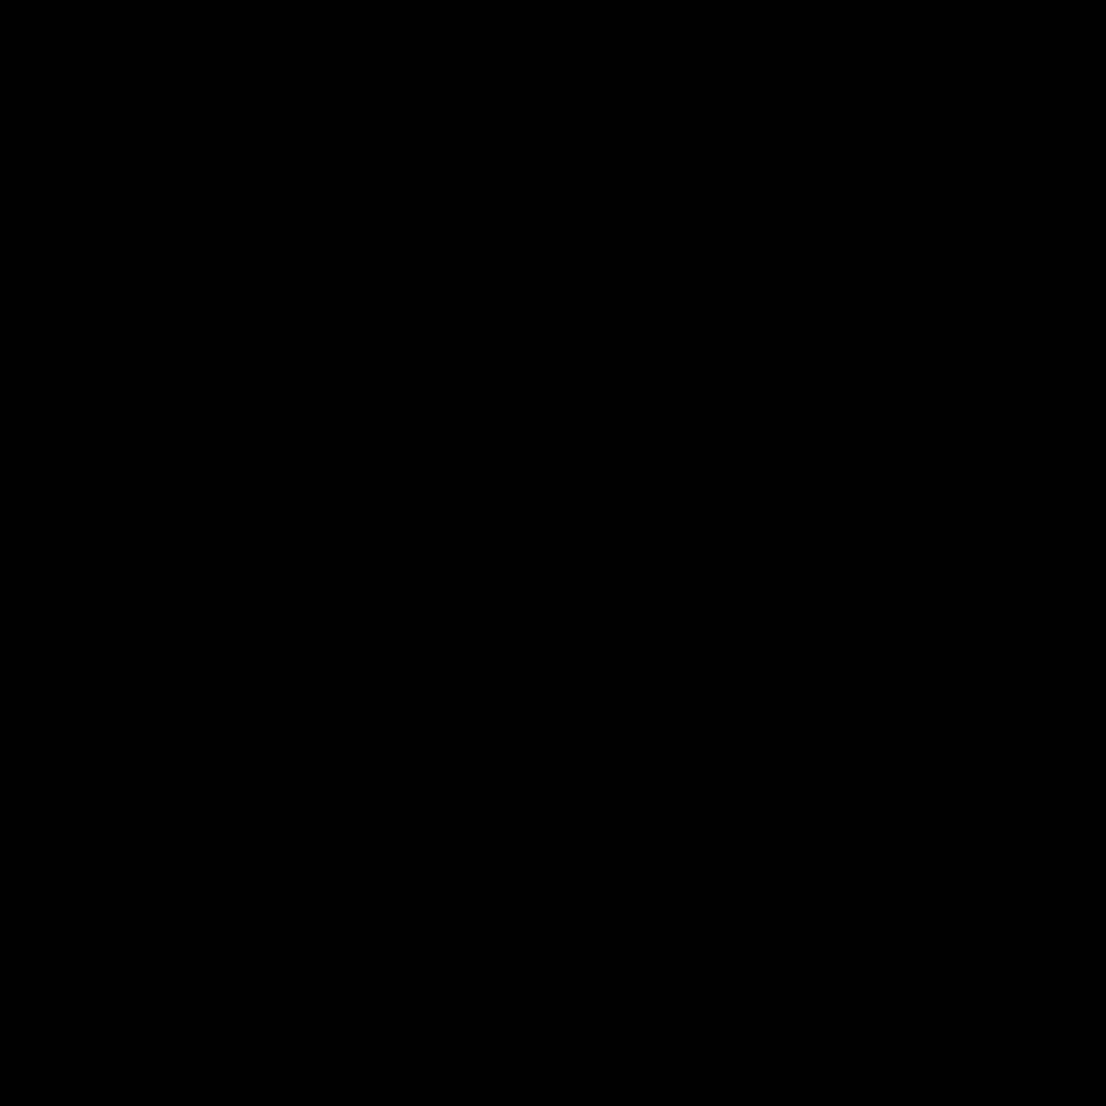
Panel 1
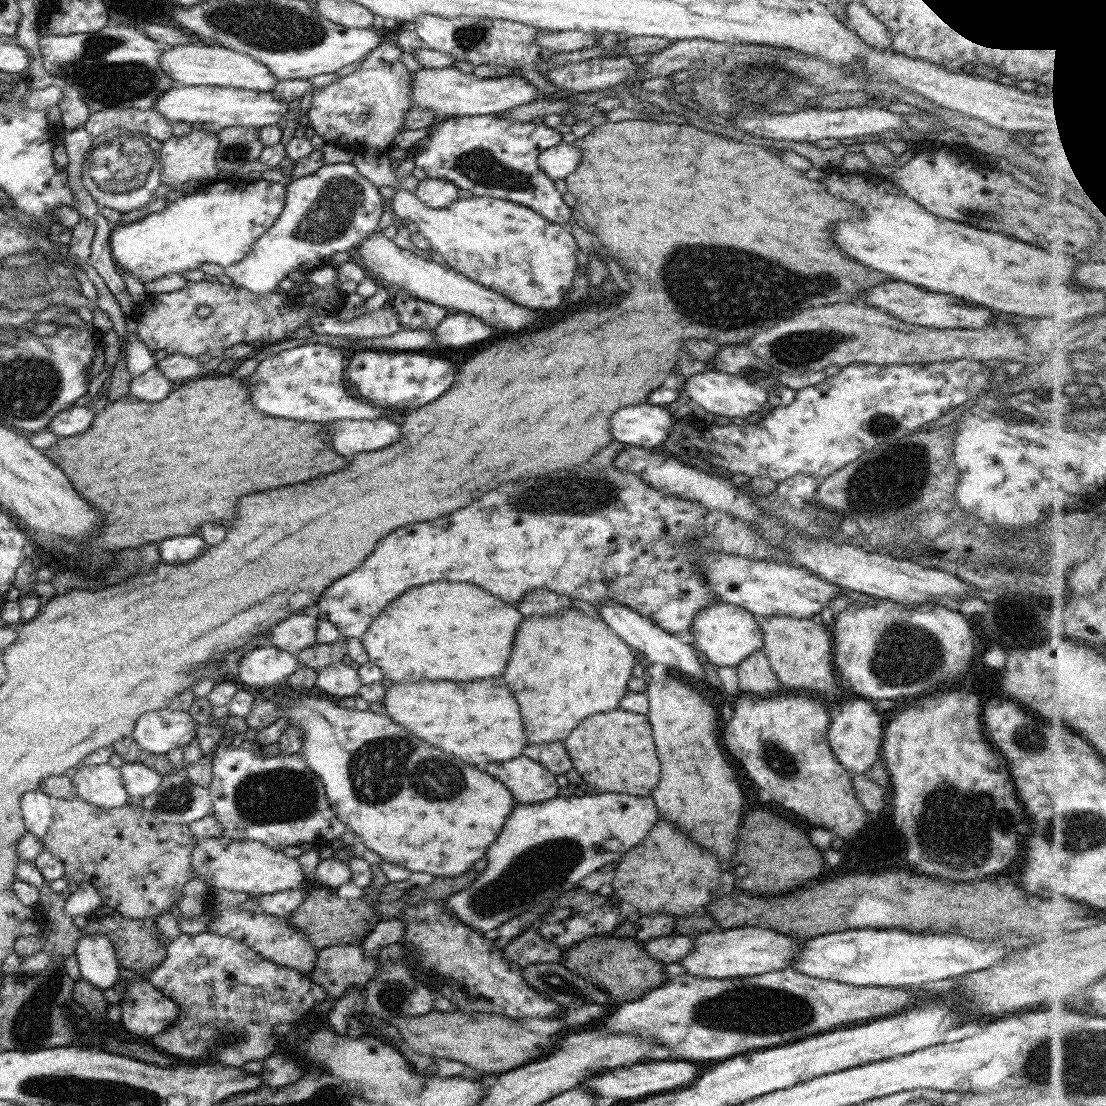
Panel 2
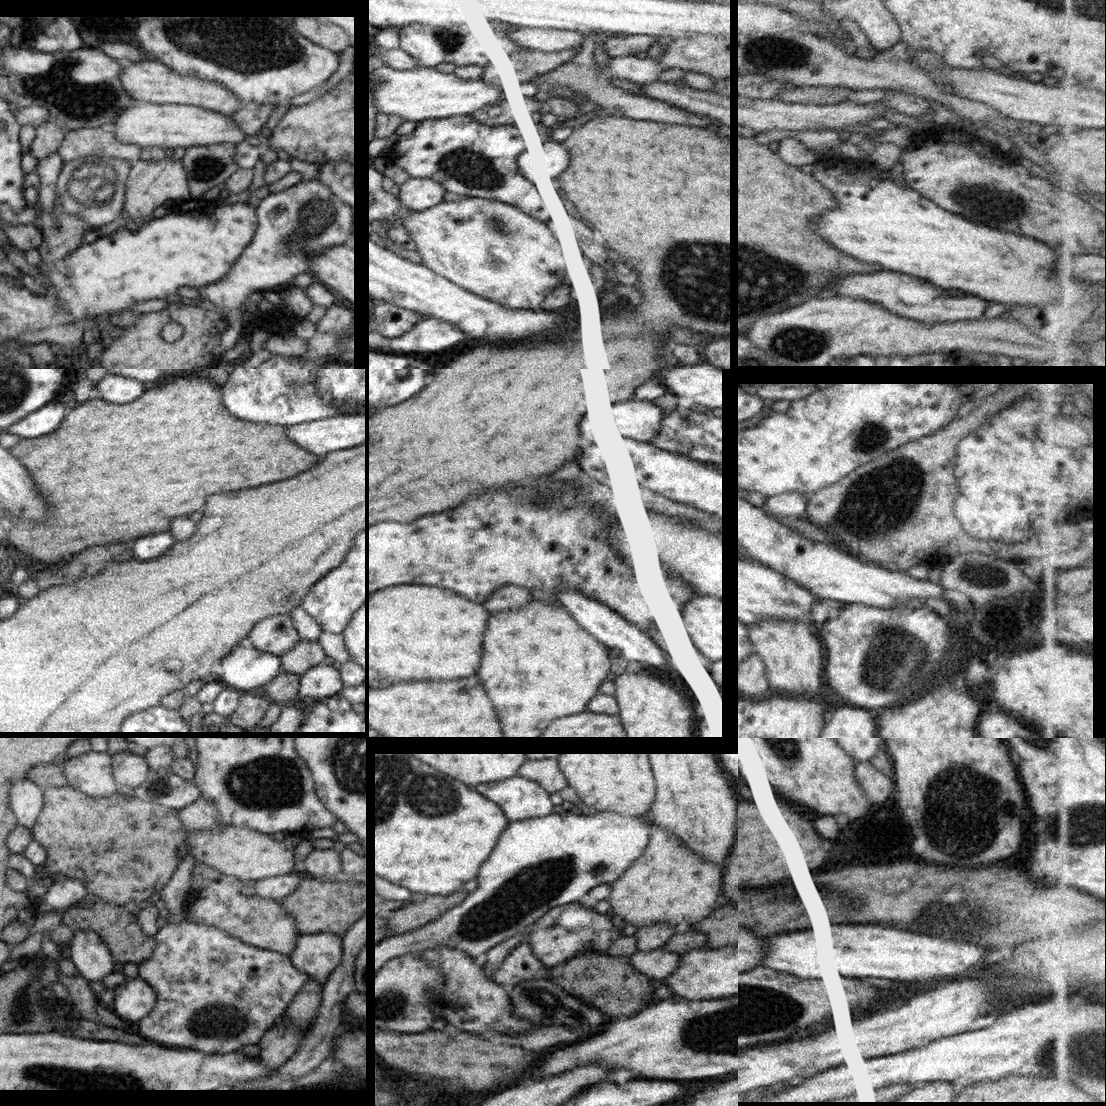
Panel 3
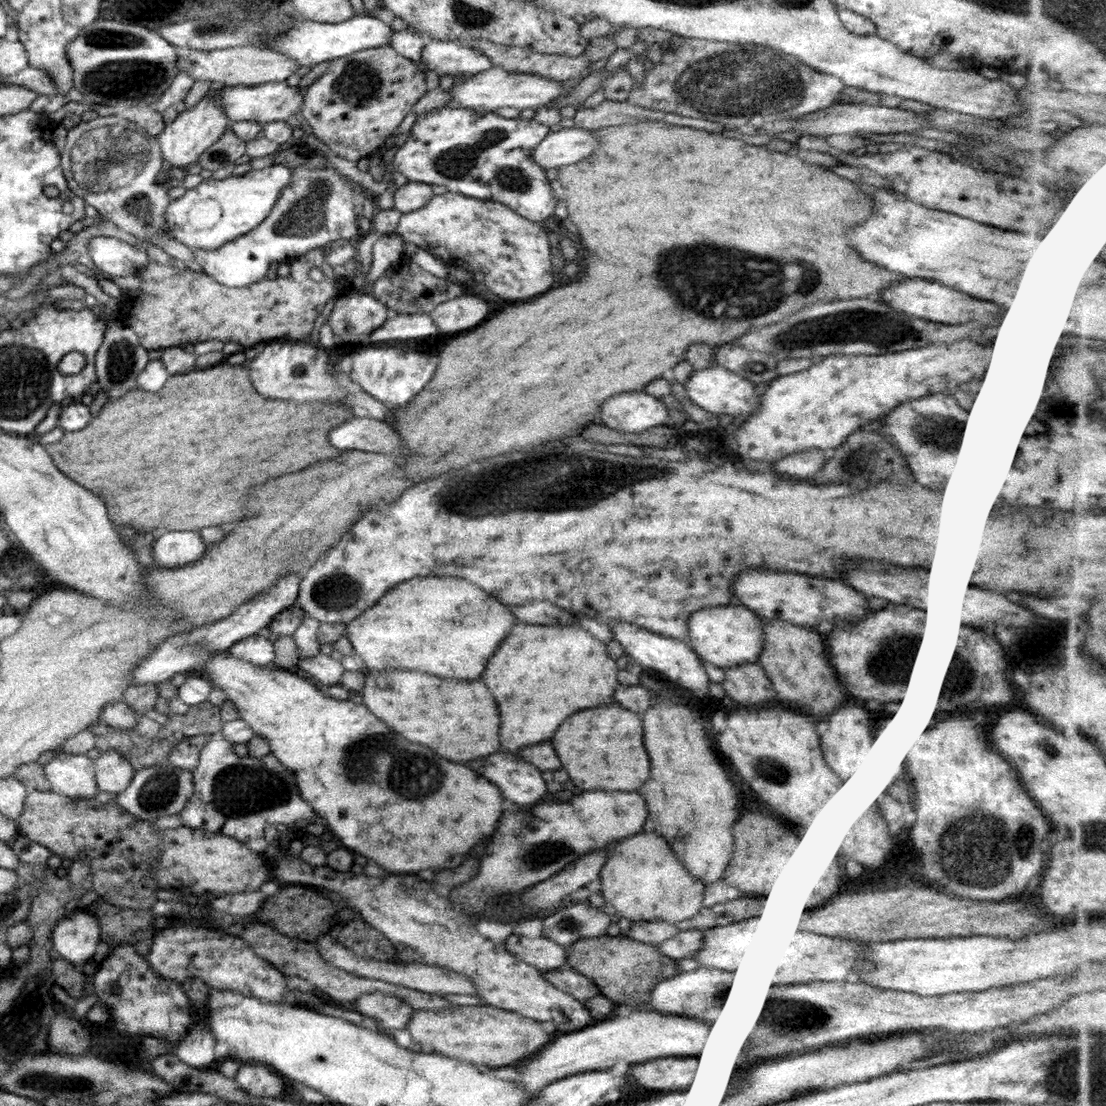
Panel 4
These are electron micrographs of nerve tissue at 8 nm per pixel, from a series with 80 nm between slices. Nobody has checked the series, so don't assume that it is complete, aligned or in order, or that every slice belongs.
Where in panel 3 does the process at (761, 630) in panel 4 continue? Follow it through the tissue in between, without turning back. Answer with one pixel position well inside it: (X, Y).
(715, 629)

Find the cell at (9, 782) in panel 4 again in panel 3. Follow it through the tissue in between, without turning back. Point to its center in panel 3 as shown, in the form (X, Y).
(27, 799)

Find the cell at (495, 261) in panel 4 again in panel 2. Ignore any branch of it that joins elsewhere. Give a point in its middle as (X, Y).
(508, 248)

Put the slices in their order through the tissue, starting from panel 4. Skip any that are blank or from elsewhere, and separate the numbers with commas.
4, 2, 3

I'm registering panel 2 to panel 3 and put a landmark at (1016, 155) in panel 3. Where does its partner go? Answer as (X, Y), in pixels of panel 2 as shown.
(1004, 163)

